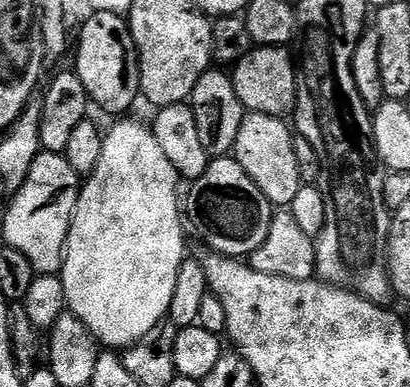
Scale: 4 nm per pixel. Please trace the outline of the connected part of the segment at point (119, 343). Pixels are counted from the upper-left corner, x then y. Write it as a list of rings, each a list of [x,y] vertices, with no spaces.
[[[131,118],[120,119],[118,122],[112,123],[115,125],[111,129],[106,129],[99,161],[80,187],[79,201],[71,216],[71,229],[67,232],[67,247],[63,254],[61,273],[70,315],[81,318],[81,322],[85,322],[85,326],[95,335],[95,339],[99,341],[100,345],[111,350],[128,348],[130,344],[135,344],[141,338],[145,338],[145,334],[149,334],[149,330],[153,330],[153,326],[164,323],[173,300],[173,286],[177,284],[177,274],[185,259],[185,253],[183,253],[185,220],[181,215],[181,188],[179,192],[181,177],[177,174],[177,170],[173,170],[173,162],[169,162],[169,158],[165,158],[165,153],[161,151],[161,145],[157,143],[154,131],[148,125],[146,128],[145,125],[138,124],[135,120],[127,119]]]

